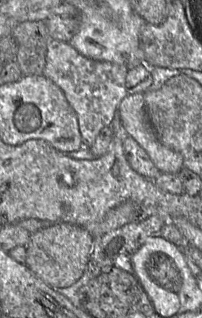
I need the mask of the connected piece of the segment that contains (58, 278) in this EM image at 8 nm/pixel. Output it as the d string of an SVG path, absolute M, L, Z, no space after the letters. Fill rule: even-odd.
M56 223L31 234L26 245L25 265L50 287L69 287L83 275L93 244L94 237L85 228Z

